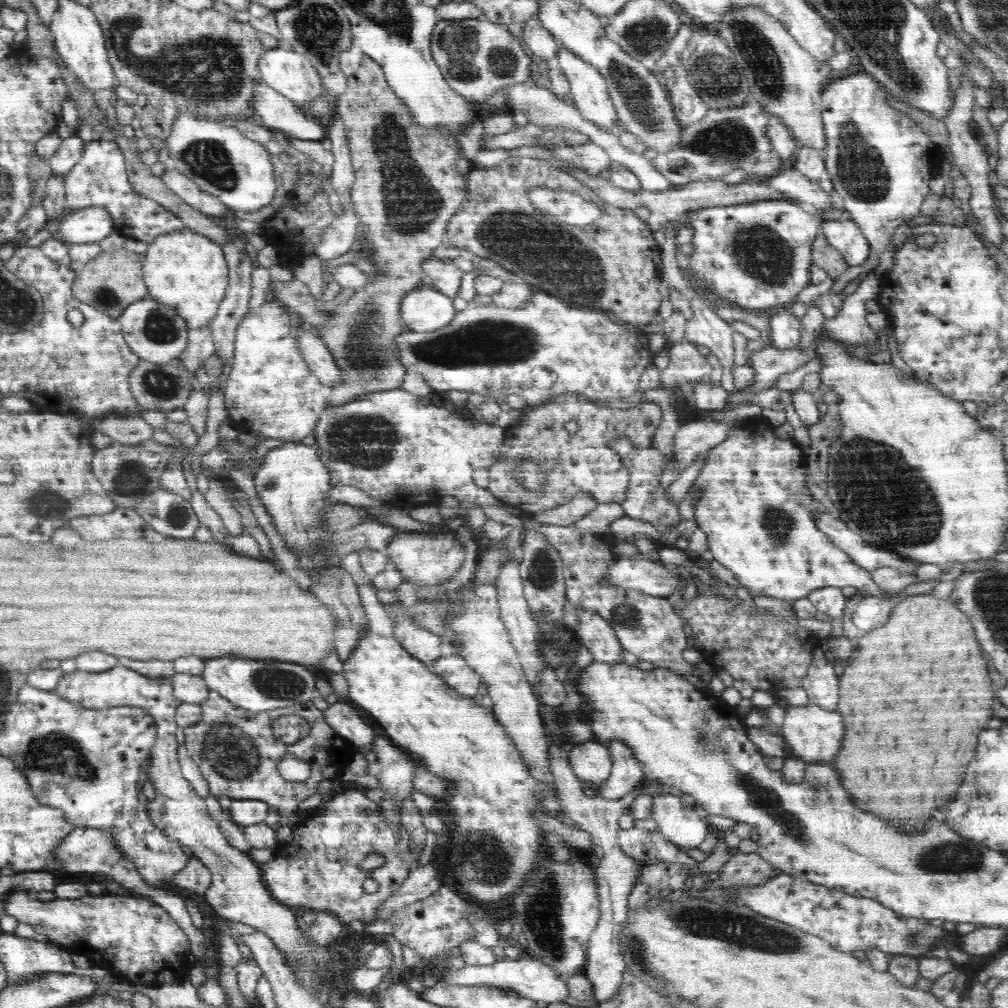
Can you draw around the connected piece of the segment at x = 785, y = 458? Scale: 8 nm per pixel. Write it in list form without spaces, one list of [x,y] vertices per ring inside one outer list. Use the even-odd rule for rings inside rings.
[[[752,426],[746,430],[746,428],[736,427],[720,444],[709,448],[707,452],[706,462],[702,466],[698,477],[696,478],[692,487],[697,488],[699,497],[693,506],[693,516],[698,524],[698,529],[705,533],[706,542],[708,543],[710,552],[713,554],[713,559],[723,564],[728,570],[734,573],[734,577],[737,578],[738,583],[741,585],[741,592],[750,591],[758,593],[758,596],[772,597],[784,601],[796,601],[805,597],[808,597],[810,592],[815,591],[818,588],[834,587],[855,587],[864,593],[868,592],[870,595],[876,597],[882,596],[880,592],[883,592],[878,587],[878,584],[872,580],[872,572],[868,572],[863,568],[860,568],[857,564],[852,562],[852,559],[841,548],[838,548],[827,537],[827,534],[822,532],[818,525],[816,525],[816,518],[818,515],[822,515],[827,512],[826,507],[815,500],[810,494],[810,489],[806,486],[806,463],[805,453],[799,444],[794,440],[786,440],[776,438],[774,434],[768,432],[768,436],[762,436],[762,434],[756,434],[752,430]]]

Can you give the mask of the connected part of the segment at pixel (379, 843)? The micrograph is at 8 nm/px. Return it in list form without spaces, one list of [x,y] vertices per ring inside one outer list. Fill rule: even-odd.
[[[358,786],[333,792],[328,802],[320,806],[314,815],[302,819],[293,827],[290,844],[278,845],[278,848],[272,859],[259,865],[263,882],[272,898],[290,909],[297,910],[305,907],[315,912],[332,912],[342,924],[350,924],[352,920],[365,923],[377,917],[378,908],[402,886],[408,878],[410,866],[418,861],[421,852],[409,848],[407,832],[399,833],[396,828],[393,828],[390,821],[382,815],[380,804],[368,799],[364,789]],[[370,854],[382,854],[386,862],[380,868],[362,870],[360,864]],[[366,878],[378,882],[377,892],[364,891],[362,884]]]

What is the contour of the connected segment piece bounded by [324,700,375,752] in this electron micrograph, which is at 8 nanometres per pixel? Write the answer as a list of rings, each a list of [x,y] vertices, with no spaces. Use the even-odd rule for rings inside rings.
[[[350,702],[328,704],[324,712],[328,725],[354,746],[366,752],[373,748],[375,730],[366,724],[366,717]]]

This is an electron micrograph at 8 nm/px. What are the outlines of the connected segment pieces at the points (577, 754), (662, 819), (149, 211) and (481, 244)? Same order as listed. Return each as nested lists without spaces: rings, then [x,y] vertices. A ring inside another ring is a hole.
[[[598,740],[574,745],[569,763],[583,783],[590,782],[600,786],[611,773],[612,761],[607,744]]]
[[[671,793],[655,794],[651,818],[670,842],[678,847],[698,848],[706,840],[711,826],[706,818],[698,816],[692,806]]]
[[[98,140],[85,144],[79,164],[65,177],[66,206],[76,211],[102,206],[113,218],[115,231],[126,238],[134,238],[150,245],[158,236],[184,230],[184,223],[155,200],[138,194],[129,182],[125,158],[117,143]]]
[[[516,155],[510,156],[499,166],[491,168],[472,167],[467,180],[467,196],[462,208],[450,218],[445,239],[450,246],[464,248],[486,260],[495,260],[497,266],[509,270],[514,276],[526,278],[524,282],[540,288],[562,302],[578,308],[606,310],[614,320],[644,329],[658,314],[662,296],[658,291],[658,276],[661,275],[661,248],[655,242],[655,233],[633,210],[616,208],[603,202],[592,189],[584,187],[570,174],[554,168],[548,161]],[[530,188],[551,188],[578,193],[582,198],[598,205],[600,218],[582,228],[568,226],[564,221],[536,208],[528,197]]]

